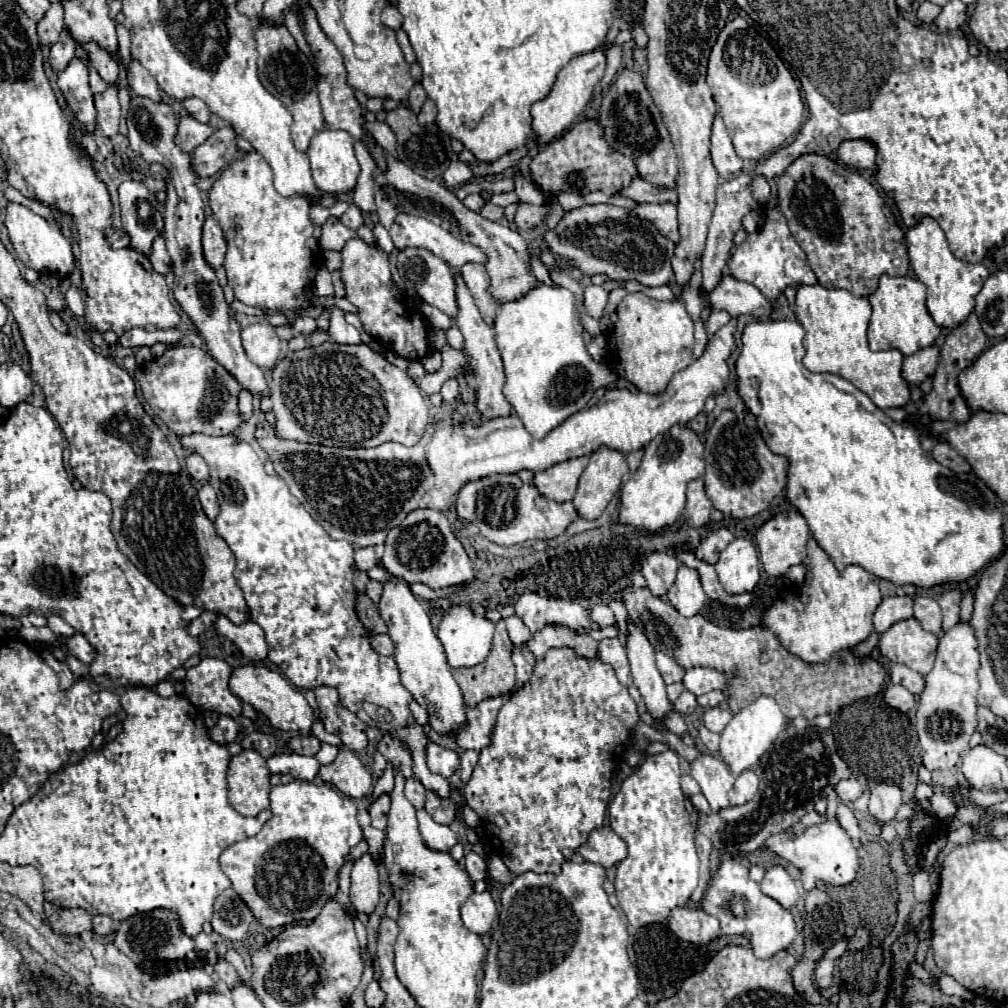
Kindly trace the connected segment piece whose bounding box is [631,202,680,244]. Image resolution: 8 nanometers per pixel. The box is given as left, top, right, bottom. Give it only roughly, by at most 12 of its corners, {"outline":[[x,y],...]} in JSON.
{"outline":[[638,204],[631,214],[646,219],[675,244],[677,206]]}

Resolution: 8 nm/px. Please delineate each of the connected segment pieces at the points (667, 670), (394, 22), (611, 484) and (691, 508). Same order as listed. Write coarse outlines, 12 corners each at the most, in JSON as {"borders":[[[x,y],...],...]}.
{"borders":[[[656,651],[658,671],[666,685],[684,679],[684,667],[674,657]],[[394,5],[384,7],[382,23],[398,31],[402,15]],[[594,451],[572,499],[598,519],[620,489],[622,451]],[[692,479],[686,491],[686,513],[692,527],[710,521],[712,503],[704,479]]]}

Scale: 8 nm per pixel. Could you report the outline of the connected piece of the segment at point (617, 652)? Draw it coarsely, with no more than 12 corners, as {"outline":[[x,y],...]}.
{"outline":[[602,639],[598,657],[612,665],[620,683],[632,683],[626,649]]}

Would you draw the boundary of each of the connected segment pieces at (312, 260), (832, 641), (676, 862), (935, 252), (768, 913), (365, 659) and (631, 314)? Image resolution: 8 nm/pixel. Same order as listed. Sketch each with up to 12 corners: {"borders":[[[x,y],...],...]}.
{"borders":[[[266,159],[208,191],[244,305],[318,319],[322,251],[310,203],[282,197]],[[810,537],[806,579],[764,625],[808,663],[874,633],[882,595]],[[676,751],[650,755],[610,803],[626,843],[616,897],[632,927],[698,883],[698,811]],[[924,217],[904,241],[936,325],[956,329],[988,277]],[[734,857],[720,861],[702,909],[724,935],[770,959],[796,939],[792,915]],[[238,435],[180,437],[210,467],[216,533],[268,659],[414,751],[394,657],[354,611],[334,541]],[[628,293],[612,343],[620,377],[660,393],[692,363],[680,299]]]}

